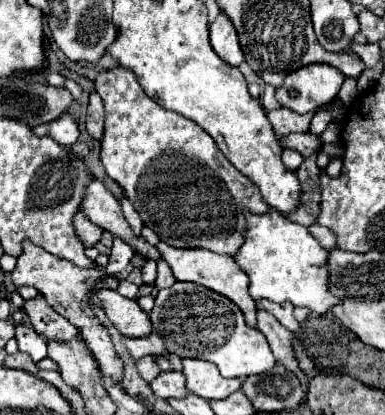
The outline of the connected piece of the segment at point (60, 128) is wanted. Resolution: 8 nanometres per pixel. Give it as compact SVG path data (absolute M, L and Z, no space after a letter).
M65 114L49 124L41 124L37 128L33 128L33 134L35 136L53 136L53 140L59 146L71 146L79 136L79 128L77 128L77 122L73 120L73 116Z

